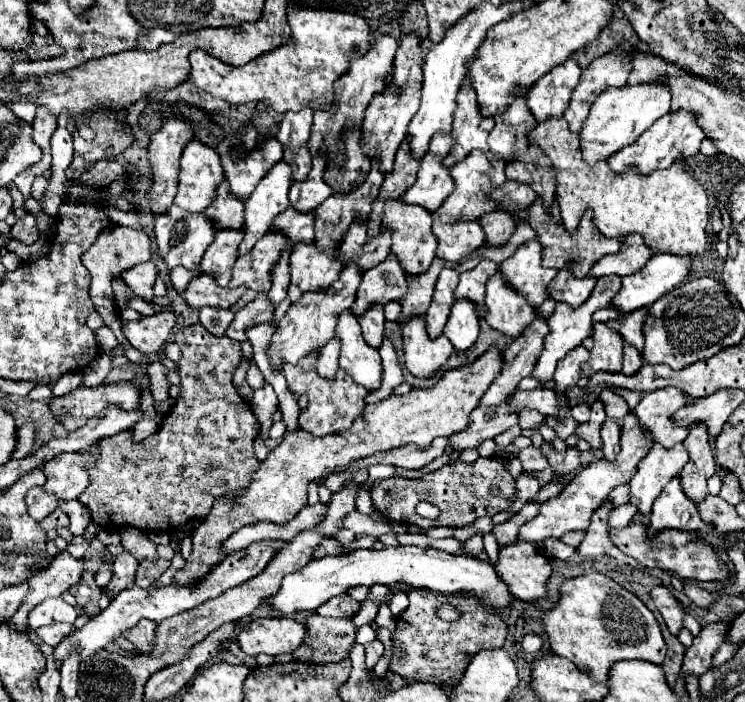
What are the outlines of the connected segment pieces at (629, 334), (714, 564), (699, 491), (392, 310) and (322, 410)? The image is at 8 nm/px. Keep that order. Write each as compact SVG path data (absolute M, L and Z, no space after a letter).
M640 308L640 310L634 310L634 312L628 312L628 314L620 316L620 320L608 320L608 326L616 328L628 344L642 350L644 348L642 328L644 328L644 320L646 320L648 314L650 314L648 308Z
M630 522L626 528L610 528L608 538L618 546L626 556L644 564L646 568L660 568L678 574L686 580L726 580L728 568L722 564L714 548L698 532L682 530L660 530L656 536L648 536L648 526L642 522Z
M696 422L690 428L692 428L692 432L684 440L690 460L682 468L680 478L682 478L684 492L694 502L700 502L708 494L706 482L716 472L716 460L714 460L714 446L708 436L708 426L704 422Z
M392 300L392 302L386 302L384 304L384 314L388 320L398 320L402 316L402 304L398 300Z
M318 350L310 352L308 356L304 356L298 364L282 364L282 374L288 380L288 388L298 394L304 396L308 400L306 408L300 412L298 416L298 428L310 432L312 436L326 436L328 432L336 432L336 430L344 430L348 428L356 418L360 418L360 414L366 408L366 396L368 390L364 386L358 386L352 376L346 376L346 372L342 368L338 368L336 378L328 380L322 378L316 370L316 362L318 362Z

